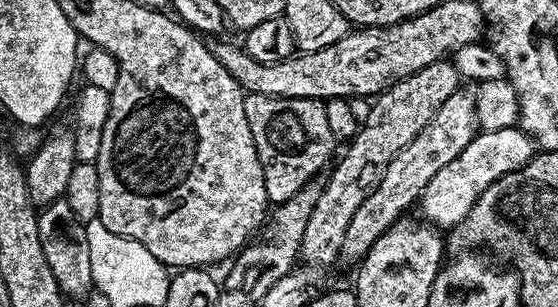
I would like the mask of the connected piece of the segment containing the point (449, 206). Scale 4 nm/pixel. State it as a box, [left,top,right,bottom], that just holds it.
[420,126,535,229]

